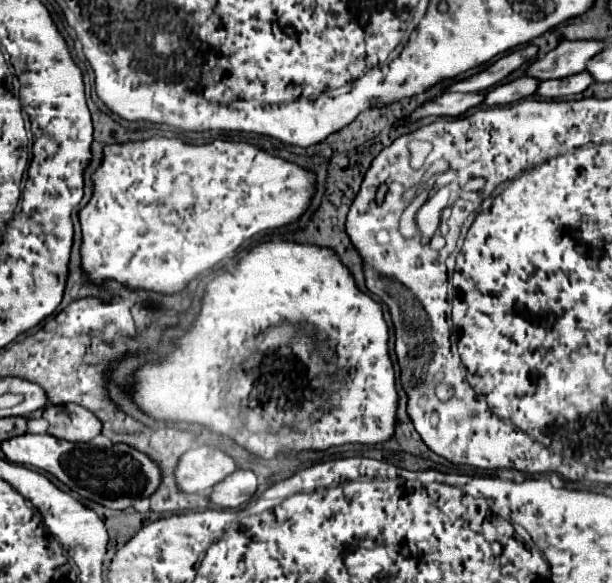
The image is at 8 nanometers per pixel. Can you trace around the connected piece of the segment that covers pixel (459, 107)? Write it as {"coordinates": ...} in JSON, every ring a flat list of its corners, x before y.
{"coordinates":[[476,91,476,93,444,93,442,97,426,103,424,107,416,109,410,115,410,121,416,121,420,117,460,117,468,109,482,105,486,99,486,91]]}

